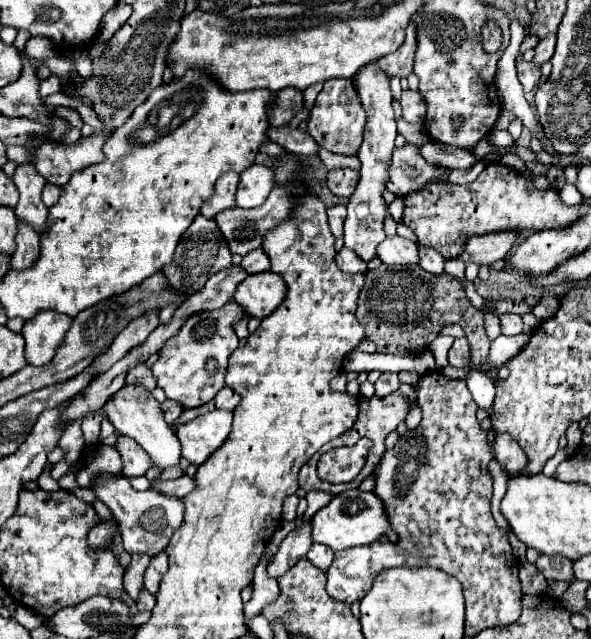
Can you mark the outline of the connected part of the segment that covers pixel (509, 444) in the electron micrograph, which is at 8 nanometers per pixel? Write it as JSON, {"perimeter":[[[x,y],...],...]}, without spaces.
{"perimeter":[[[499,434],[495,438],[495,458],[501,464],[501,468],[513,476],[521,474],[529,464],[525,452],[509,434]]]}

